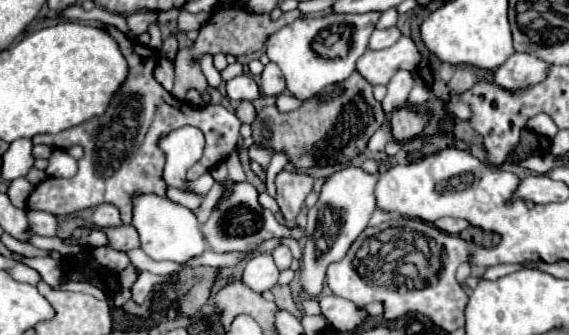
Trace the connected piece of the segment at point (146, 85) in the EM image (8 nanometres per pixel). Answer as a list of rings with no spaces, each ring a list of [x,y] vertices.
[[[108,26],[108,32],[120,44],[122,54],[128,60],[130,74],[124,86],[116,92],[112,104],[102,116],[90,118],[80,126],[68,128],[60,134],[40,134],[34,136],[34,144],[48,144],[48,146],[74,146],[80,144],[84,148],[84,158],[78,160],[78,174],[74,178],[46,178],[40,182],[28,198],[30,210],[50,212],[54,216],[76,214],[80,210],[100,206],[100,202],[112,202],[122,216],[124,224],[132,220],[132,204],[130,198],[140,192],[154,192],[166,194],[166,184],[162,180],[162,166],[166,154],[158,146],[158,142],[176,128],[182,126],[196,126],[206,136],[206,150],[204,156],[188,170],[188,178],[200,178],[212,170],[222,158],[230,154],[236,146],[240,120],[236,114],[228,112],[224,106],[206,106],[202,110],[194,110],[188,102],[176,100],[170,92],[166,92],[154,80],[154,66],[158,62],[158,52],[128,40],[120,30]]]

